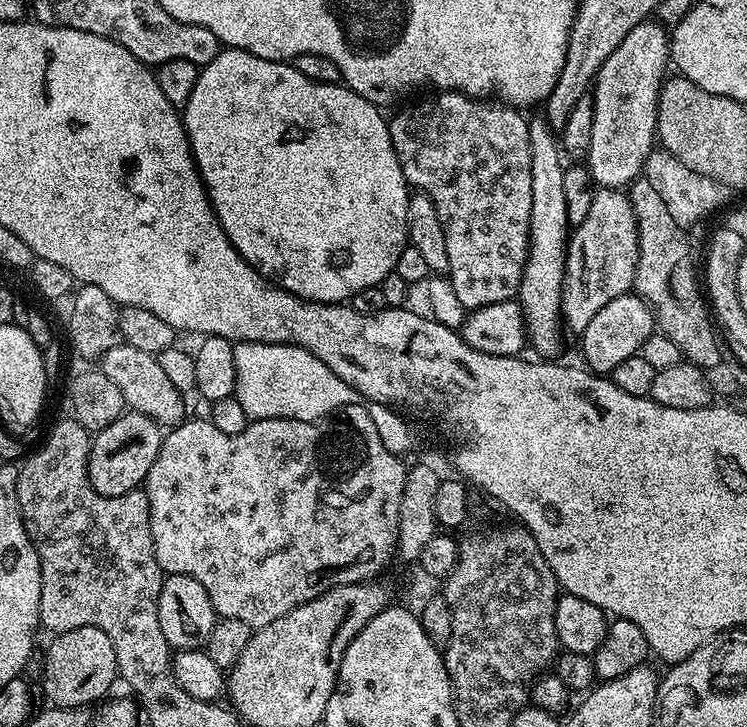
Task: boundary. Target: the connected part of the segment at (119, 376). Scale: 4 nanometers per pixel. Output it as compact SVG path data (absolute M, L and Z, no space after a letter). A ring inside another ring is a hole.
M121 342L118 346L106 350L104 355L99 357L98 368L99 371L106 374L106 378L110 378L110 382L114 382L114 386L118 386L118 390L122 390L124 403L131 411L146 414L150 418L154 418L161 426L175 426L185 419L185 397L174 386L174 382L170 382L170 378L166 378L159 359L153 353L146 350L134 350L134 346Z

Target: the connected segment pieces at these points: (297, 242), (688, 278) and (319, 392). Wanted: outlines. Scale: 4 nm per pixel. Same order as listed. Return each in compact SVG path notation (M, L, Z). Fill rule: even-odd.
M225 47L213 60L201 67L198 82L194 82L194 94L190 94L190 100L182 109L184 129L192 148L192 156L196 159L196 168L204 179L208 201L212 203L218 222L226 238L230 238L234 250L238 250L238 254L246 258L246 262L255 272L261 272L279 288L301 296L304 300L312 300L315 304L343 304L351 301L352 296L358 294L358 290L377 287L388 275L395 272L399 255L408 244L406 206L410 185L402 174L398 154L394 154L388 120L380 112L383 111L377 105L371 104L366 98L362 98L362 94L343 83L314 82L306 78L306 74L298 74L295 63L258 58L245 48Z
M637 178L627 185L628 200L636 215L638 226L638 266L636 267L636 283L634 285L635 295L641 296L647 302L652 311L652 319L659 335L670 338L674 346L678 346L681 357L687 363L696 364L705 370L718 367L722 359L720 353L720 340L716 337L717 325L710 315L709 305L706 303L705 293L702 291L701 281L698 279L698 268L692 265L692 252L688 249L688 240L685 229L670 218L670 210L662 203L658 190L650 186L650 182L643 178Z
M240 342L234 347L236 363L236 400L242 402L249 421L266 418L322 420L347 404L357 403L356 391L326 362L296 344Z

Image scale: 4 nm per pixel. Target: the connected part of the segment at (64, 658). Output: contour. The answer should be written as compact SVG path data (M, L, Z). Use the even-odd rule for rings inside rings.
M83 624L81 628L59 633L53 640L56 641L44 656L47 703L58 708L88 708L103 701L109 695L107 692L111 690L112 683L118 680L114 646L110 638L106 638L102 630Z

